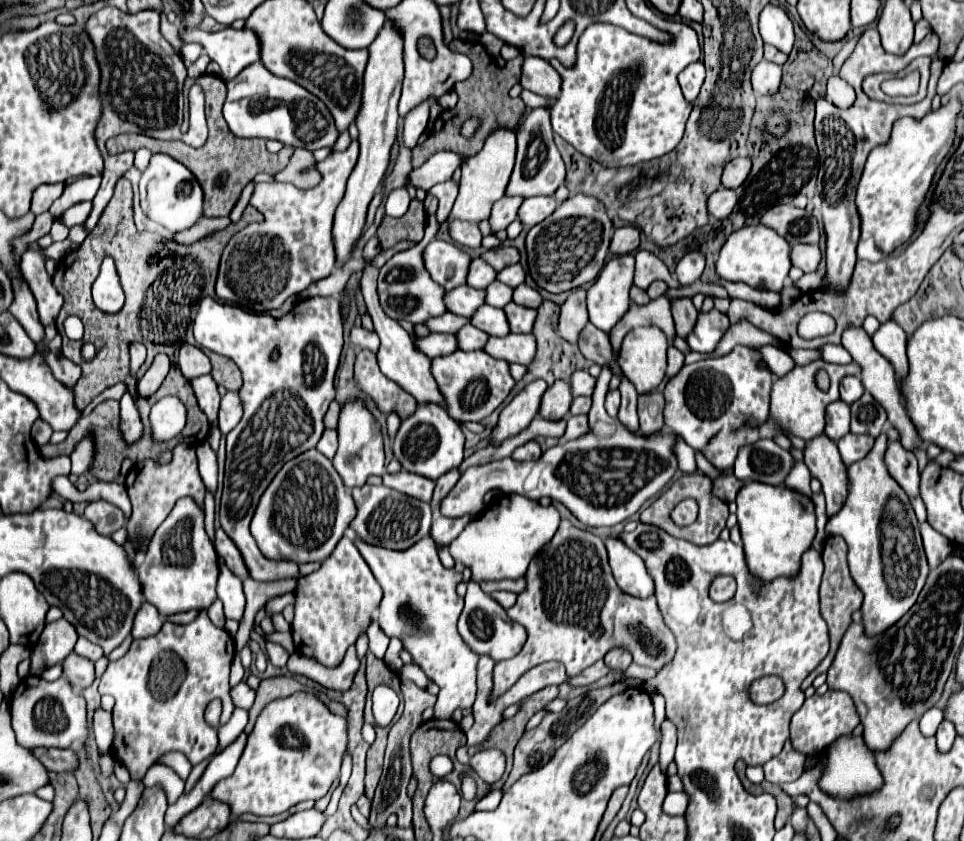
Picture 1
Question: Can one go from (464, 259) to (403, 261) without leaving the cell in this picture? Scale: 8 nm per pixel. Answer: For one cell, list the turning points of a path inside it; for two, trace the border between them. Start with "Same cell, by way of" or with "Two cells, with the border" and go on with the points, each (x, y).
Two cells, with the border (436, 239), (432, 240), (424, 248), (421, 257), (424, 261), (425, 271), (428, 271), (430, 278), (444, 288), (445, 291)

